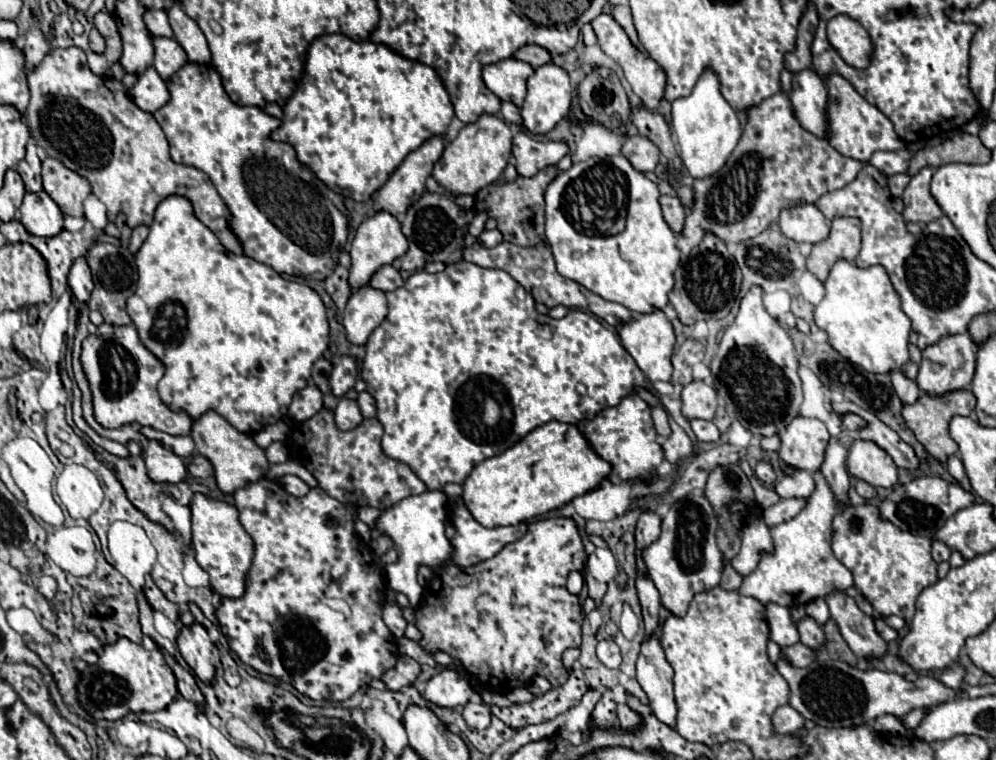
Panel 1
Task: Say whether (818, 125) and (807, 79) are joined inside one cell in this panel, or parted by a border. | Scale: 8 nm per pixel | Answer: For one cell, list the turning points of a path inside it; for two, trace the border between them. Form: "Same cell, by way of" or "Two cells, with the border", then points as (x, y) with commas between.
Same cell, by way of (814, 119)

